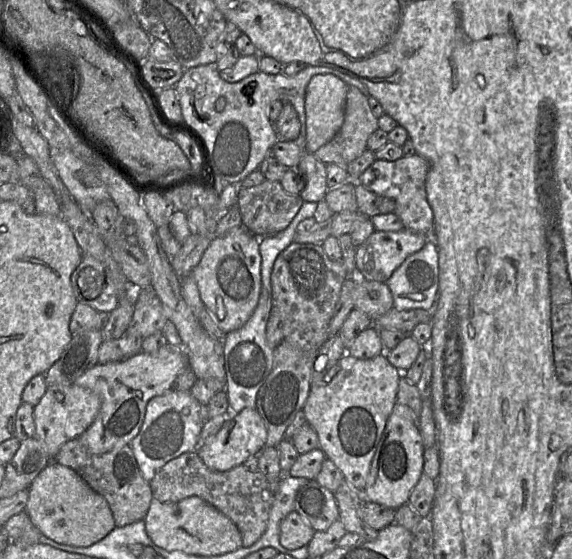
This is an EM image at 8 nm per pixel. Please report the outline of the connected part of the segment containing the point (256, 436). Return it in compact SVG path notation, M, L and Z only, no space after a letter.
M244 408L239 413L232 413L221 430L208 441L197 447L202 461L212 470L227 471L242 465L246 459L258 455L266 447L267 429L263 419L255 408Z

